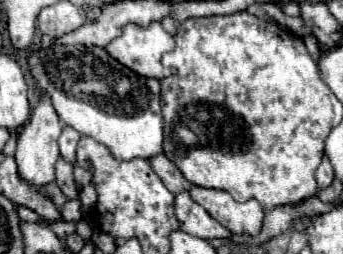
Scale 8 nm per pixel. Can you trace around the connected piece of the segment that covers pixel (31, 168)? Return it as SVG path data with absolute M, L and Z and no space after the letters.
M42 96L38 106L32 110L32 116L24 130L18 136L18 148L16 148L16 164L18 164L18 176L28 182L34 188L46 186L54 182L54 164L60 156L58 152L58 136L62 132L62 124L58 120L58 114L54 112L54 106L50 104L48 96Z

